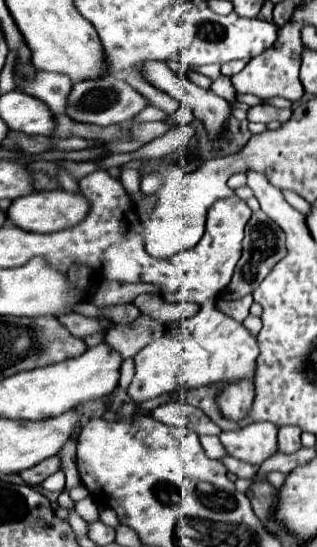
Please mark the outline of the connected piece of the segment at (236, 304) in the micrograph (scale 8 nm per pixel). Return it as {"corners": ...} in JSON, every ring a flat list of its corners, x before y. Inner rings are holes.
{"corners":[[244,296,238,300,218,300,218,310,224,310,226,316,242,322,248,316,248,308,252,304,252,296]]}

